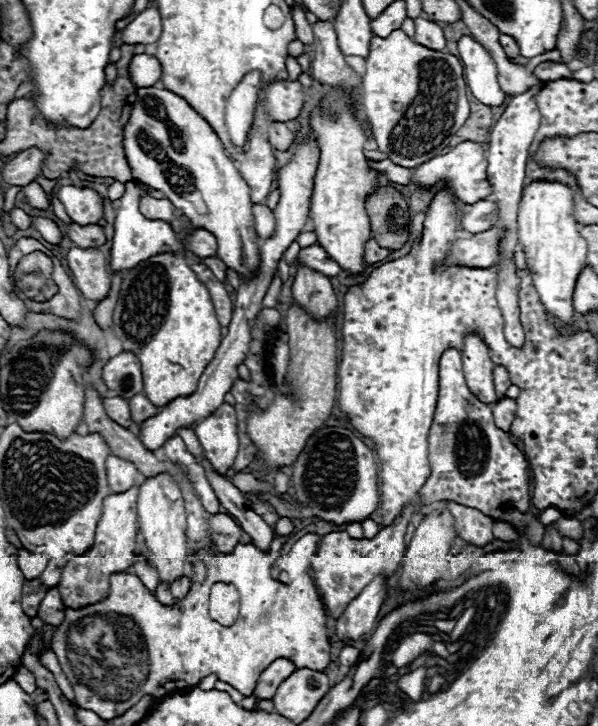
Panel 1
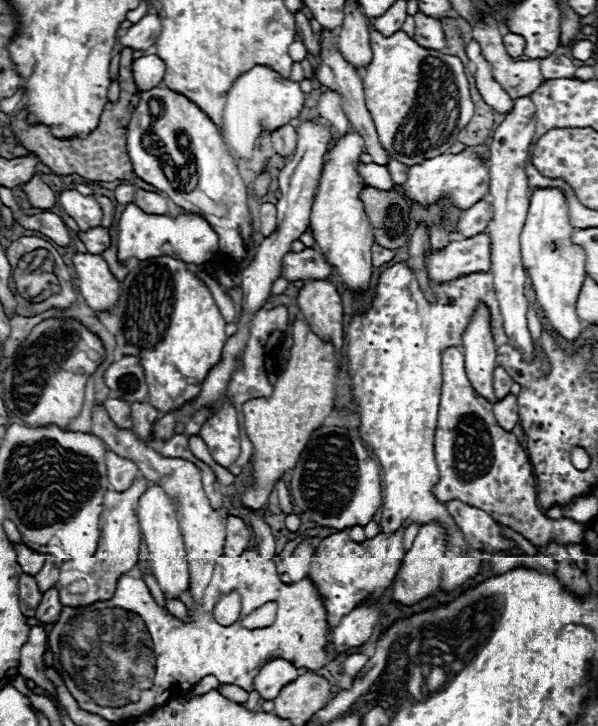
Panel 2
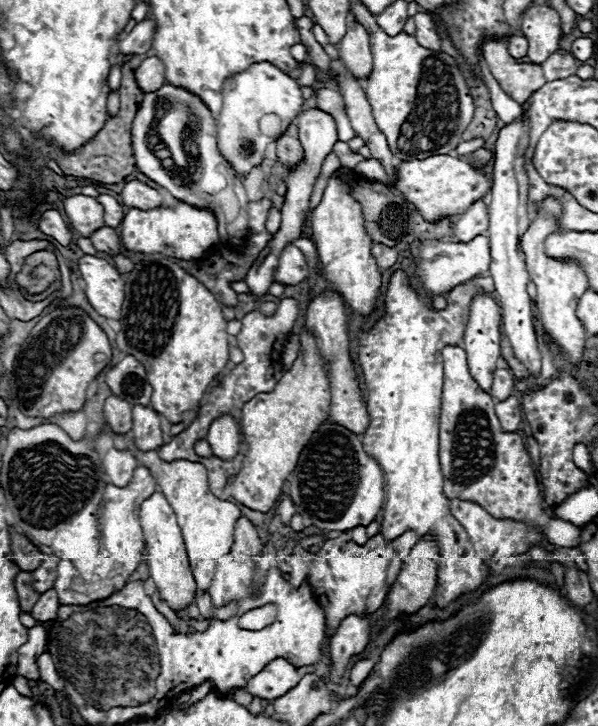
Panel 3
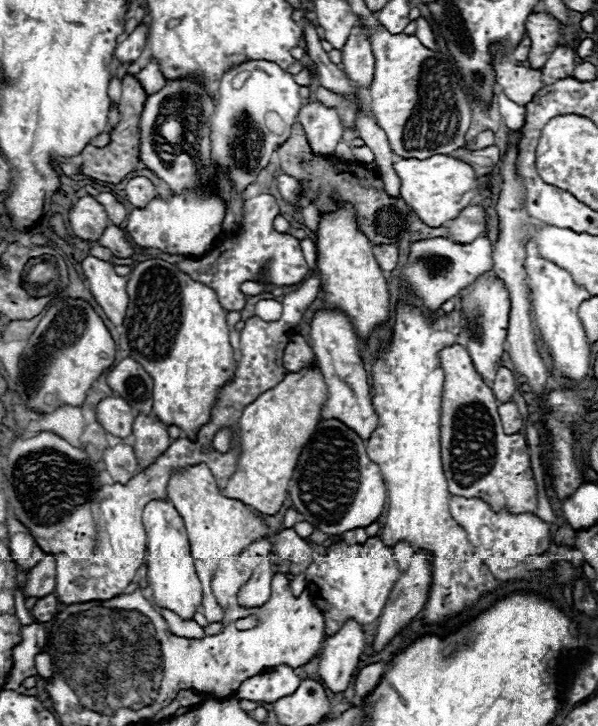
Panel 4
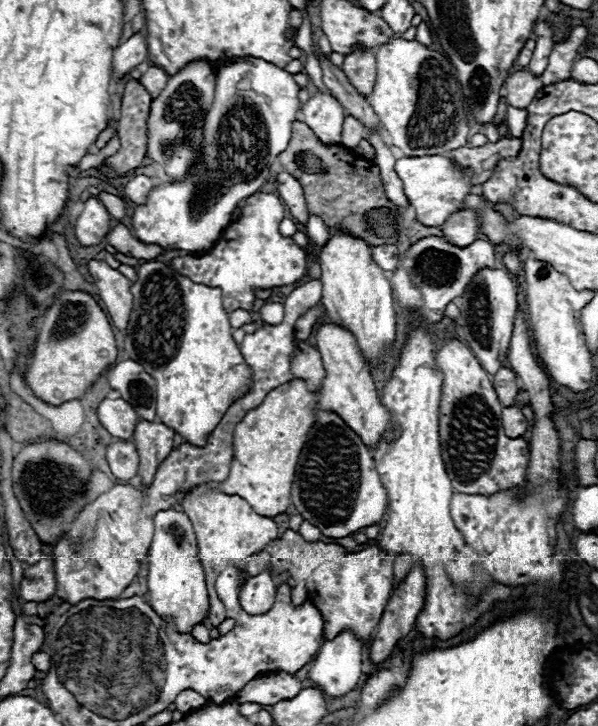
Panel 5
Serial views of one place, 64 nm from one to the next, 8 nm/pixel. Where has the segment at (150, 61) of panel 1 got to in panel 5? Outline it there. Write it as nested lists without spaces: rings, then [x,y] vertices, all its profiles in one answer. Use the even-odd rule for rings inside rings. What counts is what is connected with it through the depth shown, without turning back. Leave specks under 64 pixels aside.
[[[150,66],[150,68],[142,74],[140,84],[148,90],[148,94],[150,94],[152,98],[156,98],[156,96],[160,94],[160,90],[164,90],[166,80],[168,80],[168,76],[164,74],[164,70],[160,70],[160,68],[156,68],[156,66]]]

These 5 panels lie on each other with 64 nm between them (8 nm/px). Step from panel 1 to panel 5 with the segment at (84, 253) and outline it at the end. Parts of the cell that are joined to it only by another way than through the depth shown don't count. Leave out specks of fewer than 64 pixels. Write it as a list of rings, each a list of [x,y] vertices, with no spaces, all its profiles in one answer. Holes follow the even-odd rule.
[[[90,260],[88,274],[94,278],[94,286],[112,324],[124,330],[124,326],[128,324],[128,314],[132,312],[130,280],[102,260]]]

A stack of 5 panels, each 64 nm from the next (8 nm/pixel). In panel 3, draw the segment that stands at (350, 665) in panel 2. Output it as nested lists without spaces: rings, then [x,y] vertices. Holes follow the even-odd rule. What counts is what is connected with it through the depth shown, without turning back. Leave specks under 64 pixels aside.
[[[368,658],[354,662],[354,664],[350,666],[350,670],[348,670],[350,682],[352,682],[354,686],[360,686],[360,682],[372,672],[372,666],[374,666],[374,660],[368,660]]]

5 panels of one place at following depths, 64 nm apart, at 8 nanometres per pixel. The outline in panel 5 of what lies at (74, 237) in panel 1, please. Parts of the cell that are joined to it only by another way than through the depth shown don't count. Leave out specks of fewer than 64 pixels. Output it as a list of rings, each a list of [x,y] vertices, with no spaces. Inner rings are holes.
[[[118,224],[114,228],[110,228],[110,232],[104,238],[116,252],[124,254],[124,256],[132,256],[132,258],[144,258],[144,260],[154,260],[158,254],[162,254],[164,250],[156,244],[142,244],[140,240],[134,238],[134,234]]]

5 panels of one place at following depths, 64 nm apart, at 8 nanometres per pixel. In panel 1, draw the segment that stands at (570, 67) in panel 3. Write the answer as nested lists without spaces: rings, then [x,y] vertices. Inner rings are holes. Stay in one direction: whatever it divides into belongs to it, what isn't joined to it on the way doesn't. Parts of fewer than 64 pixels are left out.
[[[542,62],[534,68],[534,76],[540,80],[556,80],[556,78],[572,78],[572,72],[566,64]]]

